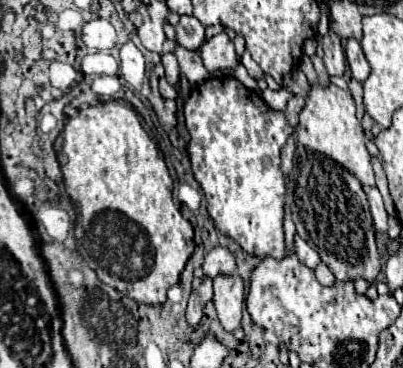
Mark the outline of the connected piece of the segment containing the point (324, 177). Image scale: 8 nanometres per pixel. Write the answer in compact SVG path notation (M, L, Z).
M298 150L294 168L288 176L286 204L292 210L296 232L318 250L322 262L334 272L336 280L374 282L380 274L380 254L376 248L376 232L370 208L358 180L342 166L334 166L330 158L308 150Z

